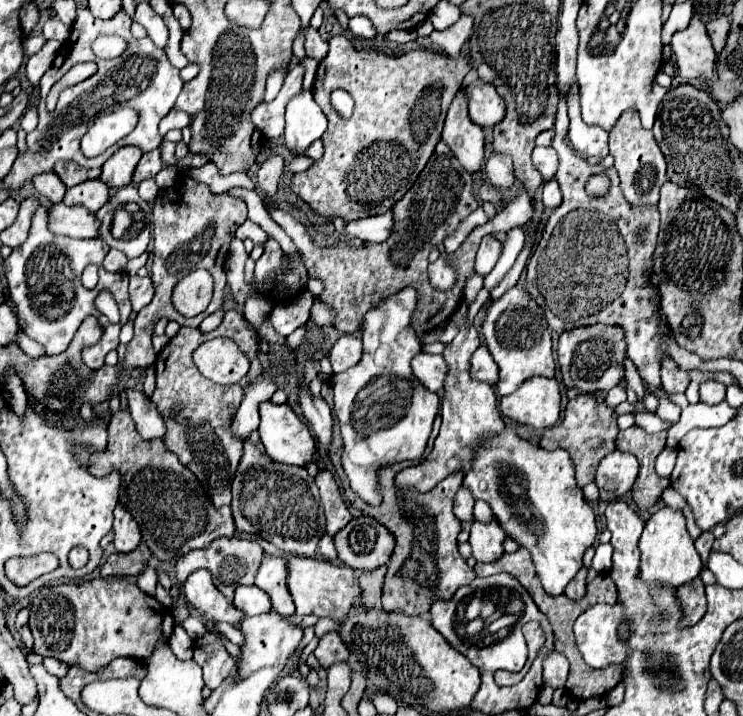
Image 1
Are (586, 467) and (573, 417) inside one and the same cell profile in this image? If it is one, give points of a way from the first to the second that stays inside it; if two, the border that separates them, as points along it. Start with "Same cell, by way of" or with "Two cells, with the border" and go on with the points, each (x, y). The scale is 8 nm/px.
Same cell, by way of (583, 449)

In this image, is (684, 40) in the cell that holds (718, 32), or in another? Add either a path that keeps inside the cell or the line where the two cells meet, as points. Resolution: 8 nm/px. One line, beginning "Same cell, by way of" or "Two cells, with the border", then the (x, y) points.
Two cells, with the border (706, 21), (705, 26), (707, 27), (708, 35), (712, 40), (715, 52), (717, 53), (718, 57)

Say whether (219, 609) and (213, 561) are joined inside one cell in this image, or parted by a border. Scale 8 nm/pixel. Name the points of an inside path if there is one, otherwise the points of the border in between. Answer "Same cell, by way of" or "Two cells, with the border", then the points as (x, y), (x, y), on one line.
Two cells, with the border (180, 589), (183, 588), (188, 577), (194, 571), (208, 570), (216, 589), (224, 594), (228, 603), (233, 604)

